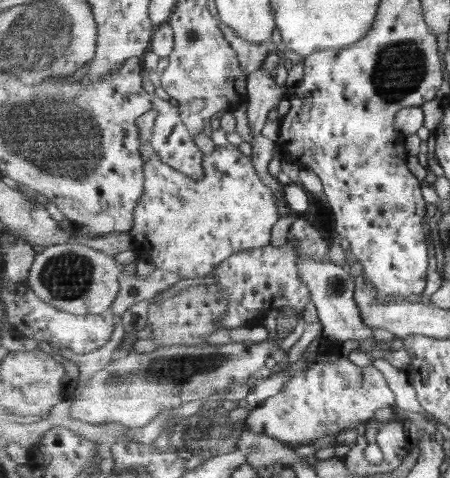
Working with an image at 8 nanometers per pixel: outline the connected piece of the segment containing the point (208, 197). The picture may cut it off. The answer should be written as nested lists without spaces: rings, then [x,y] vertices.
[[[151,109],[138,118],[143,140],[143,159],[146,160],[146,188],[135,210],[135,226],[130,233],[145,259],[153,262],[158,270],[175,272],[181,279],[203,279],[213,274],[215,268],[230,256],[271,245],[272,232],[279,220],[278,196],[259,178],[250,156],[245,156],[239,146],[228,143],[206,155],[203,179],[181,174],[174,166],[163,162],[151,146],[158,113]]]

